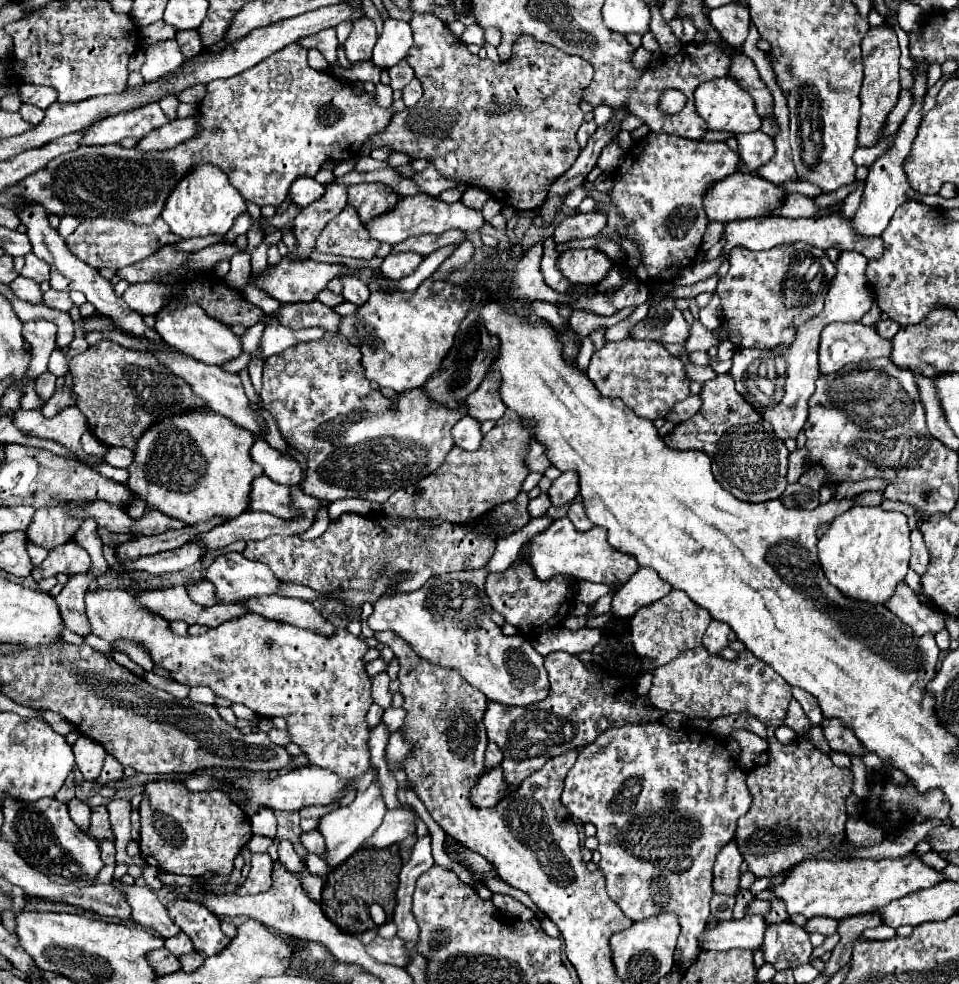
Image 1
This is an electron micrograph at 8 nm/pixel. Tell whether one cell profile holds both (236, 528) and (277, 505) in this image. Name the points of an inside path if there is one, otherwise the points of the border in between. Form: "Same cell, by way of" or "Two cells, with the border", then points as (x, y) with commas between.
Two cells, with the border (249, 510), (269, 513), (287, 520), (295, 520), (301, 517), (301, 510), (292, 505), (292, 490), (290, 486)

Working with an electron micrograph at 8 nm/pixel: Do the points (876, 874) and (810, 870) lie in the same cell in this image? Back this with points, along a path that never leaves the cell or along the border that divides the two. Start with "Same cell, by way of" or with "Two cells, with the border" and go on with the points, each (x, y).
Same cell, by way of (843, 869)

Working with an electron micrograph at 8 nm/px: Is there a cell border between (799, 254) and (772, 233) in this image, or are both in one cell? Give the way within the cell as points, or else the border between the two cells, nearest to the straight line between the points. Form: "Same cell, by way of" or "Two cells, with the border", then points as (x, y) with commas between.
Two cells, with the border (727, 258), (735, 248), (744, 248), (758, 252), (773, 249), (778, 245), (796, 244), (797, 242), (825, 250)

